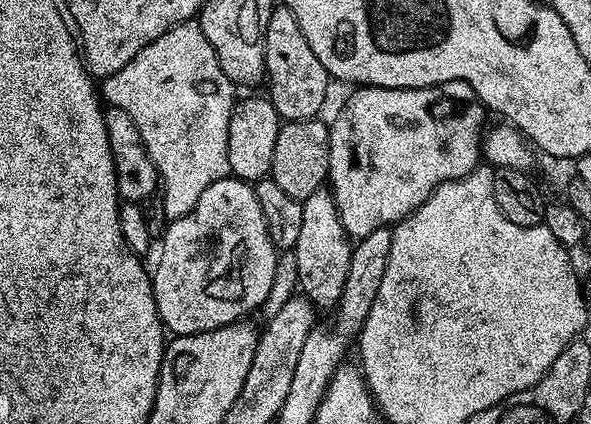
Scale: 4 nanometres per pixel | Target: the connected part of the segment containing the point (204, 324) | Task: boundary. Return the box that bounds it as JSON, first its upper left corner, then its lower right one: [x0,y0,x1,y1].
[152,176,280,336]

